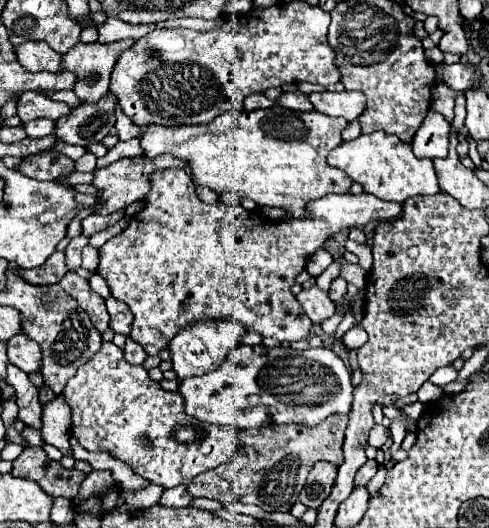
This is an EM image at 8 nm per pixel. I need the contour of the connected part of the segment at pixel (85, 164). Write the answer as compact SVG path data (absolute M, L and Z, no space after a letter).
M86 152L82 158L76 160L78 172L94 172L96 170L96 156L92 152Z

